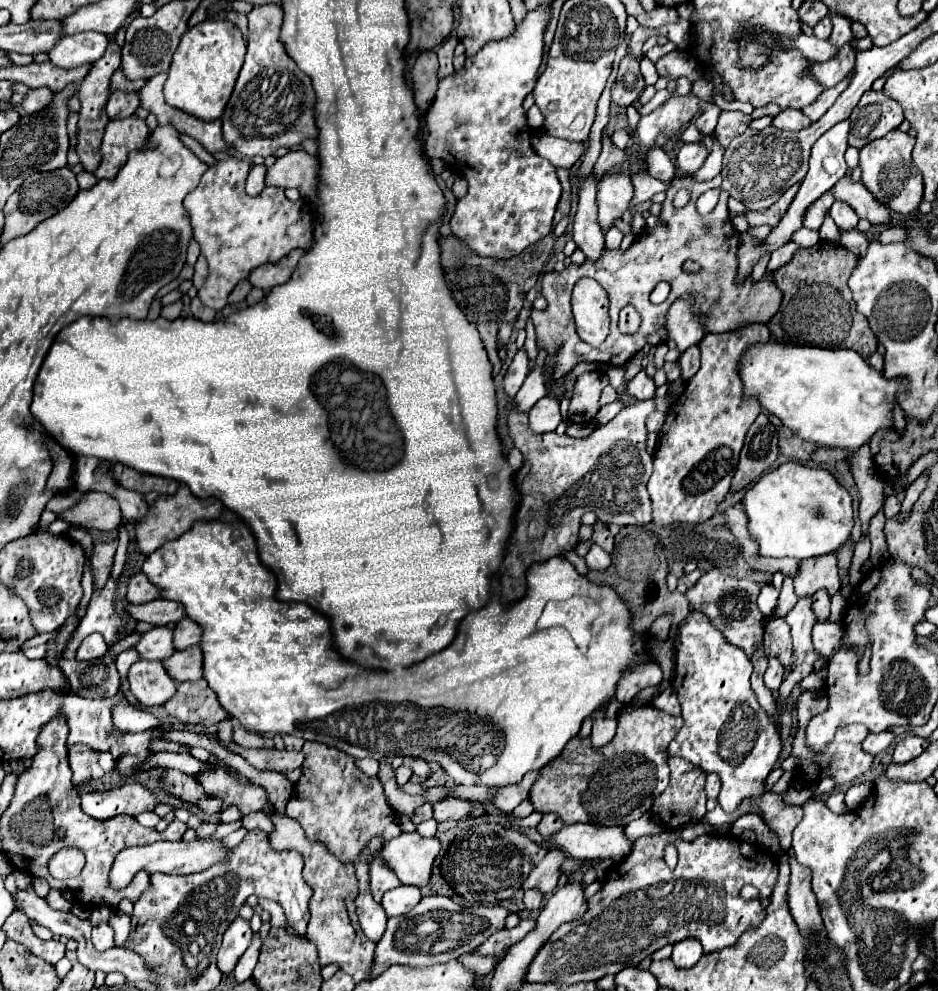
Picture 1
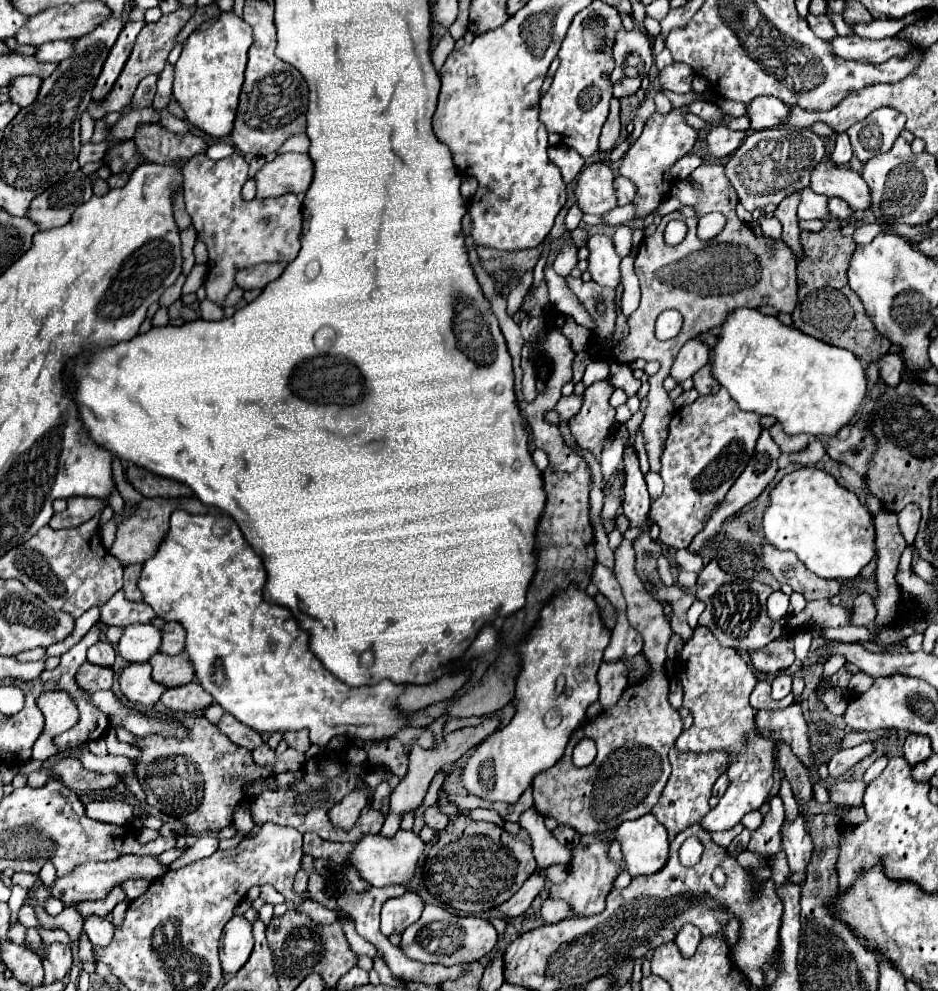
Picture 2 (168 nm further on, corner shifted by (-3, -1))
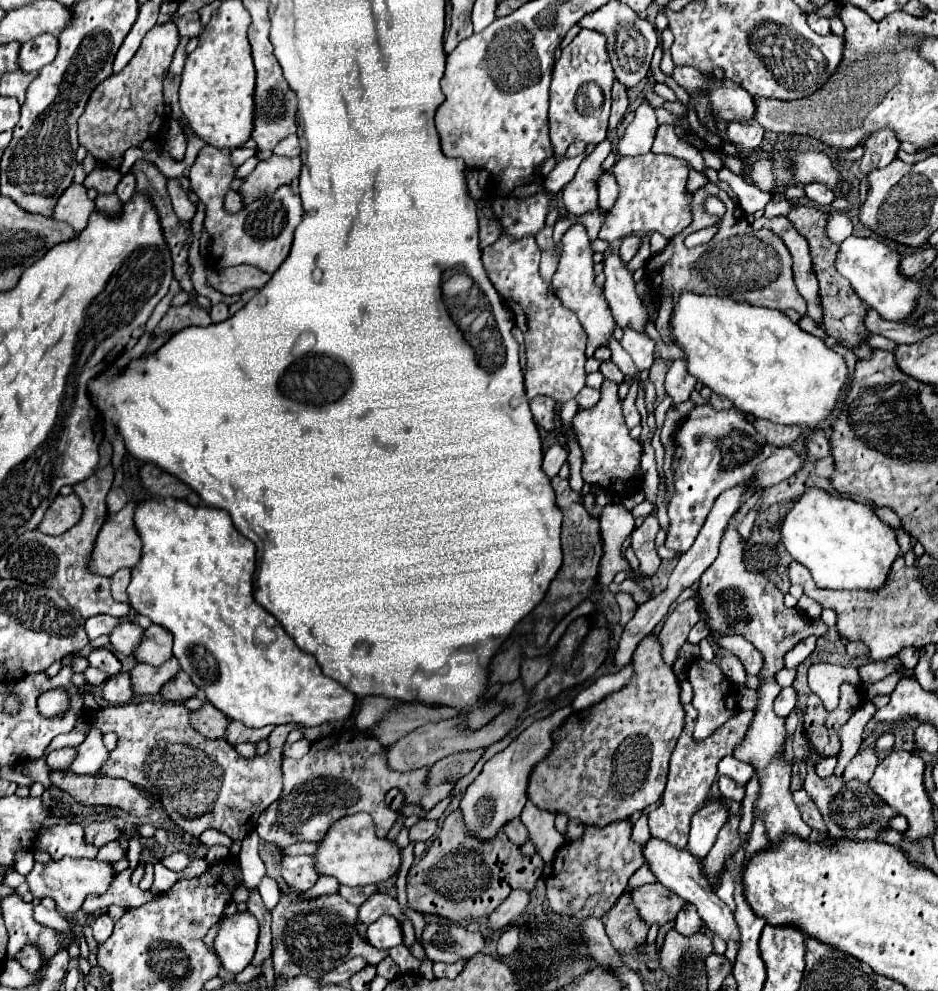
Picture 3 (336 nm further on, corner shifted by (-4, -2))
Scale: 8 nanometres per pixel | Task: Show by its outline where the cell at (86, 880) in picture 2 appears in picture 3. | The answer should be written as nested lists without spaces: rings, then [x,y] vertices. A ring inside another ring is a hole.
[[[62,858],[62,860],[50,860],[48,864],[34,862],[34,868],[26,874],[26,882],[32,896],[36,898],[50,896],[56,902],[56,910],[62,914],[74,914],[88,894],[104,894],[112,878],[114,872],[110,864],[88,858]]]

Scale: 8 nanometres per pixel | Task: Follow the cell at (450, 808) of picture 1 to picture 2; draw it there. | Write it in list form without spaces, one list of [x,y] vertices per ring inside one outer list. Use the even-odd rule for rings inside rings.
[[[433,805],[433,807],[429,807],[429,809],[425,811],[425,823],[427,823],[429,827],[441,831],[441,829],[449,823],[449,817],[447,817],[437,805]]]

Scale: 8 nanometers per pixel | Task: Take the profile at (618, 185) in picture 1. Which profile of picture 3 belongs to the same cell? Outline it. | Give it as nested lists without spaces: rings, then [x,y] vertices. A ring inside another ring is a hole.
[[[606,138],[604,142],[600,142],[592,154],[588,154],[588,158],[580,164],[576,176],[572,182],[568,182],[562,190],[562,200],[564,206],[570,214],[574,216],[582,216],[586,212],[596,210],[596,202],[598,202],[598,176],[602,174],[600,164],[604,162],[604,158],[612,152],[612,142]]]

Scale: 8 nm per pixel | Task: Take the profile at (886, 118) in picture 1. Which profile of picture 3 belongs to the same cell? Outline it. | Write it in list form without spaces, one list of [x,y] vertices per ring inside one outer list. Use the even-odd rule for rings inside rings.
[[[878,130],[864,142],[864,158],[860,162],[860,170],[864,176],[868,176],[876,168],[888,166],[900,148],[900,142],[896,140],[892,130]]]

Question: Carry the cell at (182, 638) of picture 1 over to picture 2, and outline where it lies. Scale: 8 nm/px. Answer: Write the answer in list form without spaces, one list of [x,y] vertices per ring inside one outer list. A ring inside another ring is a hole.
[[[169,621],[163,627],[163,643],[161,643],[161,653],[167,655],[177,655],[185,649],[185,633],[183,633],[183,625]]]

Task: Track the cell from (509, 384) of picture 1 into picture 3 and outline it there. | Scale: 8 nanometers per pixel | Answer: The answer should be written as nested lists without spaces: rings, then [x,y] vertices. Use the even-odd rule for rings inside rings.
[[[536,396],[536,398],[530,400],[530,410],[534,414],[536,424],[542,426],[548,432],[552,432],[556,428],[556,424],[554,424],[554,406],[556,406],[556,402],[548,396]]]

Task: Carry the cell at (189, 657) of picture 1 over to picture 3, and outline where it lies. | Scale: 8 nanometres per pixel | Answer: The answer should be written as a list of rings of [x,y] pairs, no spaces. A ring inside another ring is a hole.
[[[170,658],[168,662],[164,662],[162,666],[154,668],[150,664],[142,664],[138,662],[132,670],[130,670],[130,680],[132,680],[132,692],[138,696],[154,696],[160,692],[160,688],[178,674],[180,666],[176,662],[176,658]]]

